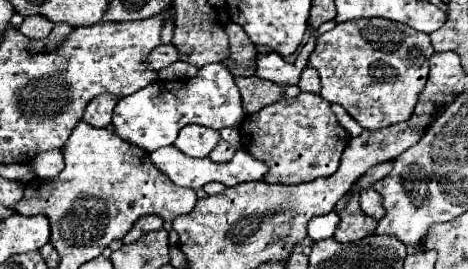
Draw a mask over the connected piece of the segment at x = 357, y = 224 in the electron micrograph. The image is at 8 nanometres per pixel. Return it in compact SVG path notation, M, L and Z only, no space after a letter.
M354 194L348 200L348 204L338 212L340 224L336 226L336 232L334 232L334 240L336 242L354 242L354 240L372 236L376 232L378 220L366 216L362 212L358 200L360 200L358 194Z

